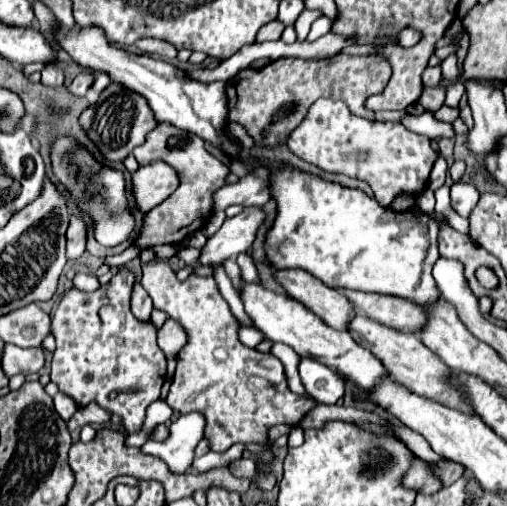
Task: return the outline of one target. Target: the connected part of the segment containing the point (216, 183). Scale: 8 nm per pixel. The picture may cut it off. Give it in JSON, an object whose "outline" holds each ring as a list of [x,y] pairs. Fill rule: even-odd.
{"outline":[[[161,123],[147,135],[141,147],[133,149],[133,155],[141,165],[165,161],[181,173],[181,185],[177,187],[177,191],[145,215],[145,225],[137,247],[181,243],[189,233],[195,233],[209,221],[209,215],[213,213],[213,193],[227,183],[229,167],[205,149],[205,141],[201,141],[201,137],[197,137],[195,133],[185,133],[173,125]]]}

